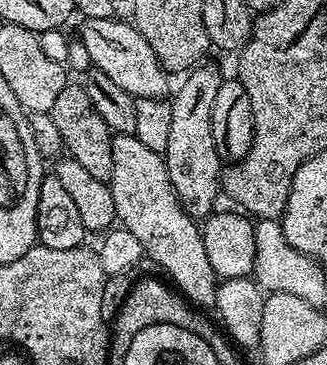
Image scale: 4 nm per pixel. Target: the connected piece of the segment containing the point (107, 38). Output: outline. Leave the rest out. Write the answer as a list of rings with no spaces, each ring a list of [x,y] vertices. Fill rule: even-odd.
[[[114,17],[107,20],[84,19],[81,25],[79,39],[89,53],[92,65],[106,73],[119,88],[134,99],[162,98],[168,93],[168,73],[161,68],[151,46],[130,21],[121,22]]]

